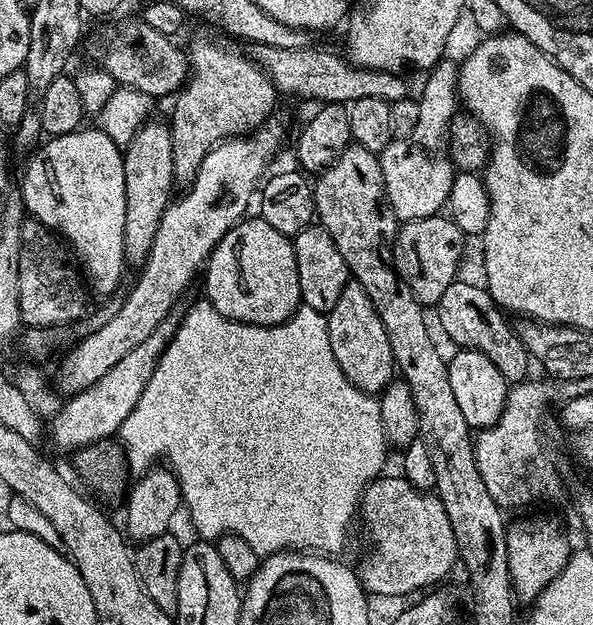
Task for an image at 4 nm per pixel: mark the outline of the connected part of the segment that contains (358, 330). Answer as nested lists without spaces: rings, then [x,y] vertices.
[[[349,282],[346,290],[342,290],[334,310],[326,315],[330,350],[334,350],[338,366],[342,366],[342,374],[346,374],[348,381],[358,390],[373,394],[383,392],[384,387],[392,383],[398,369],[390,350],[390,338],[386,338],[386,326],[382,326],[382,318],[378,318],[378,310],[374,310],[370,294],[366,294],[360,284]]]

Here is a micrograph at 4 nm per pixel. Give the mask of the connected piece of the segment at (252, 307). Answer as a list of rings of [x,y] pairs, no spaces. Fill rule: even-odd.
[[[248,219],[233,226],[209,256],[203,273],[204,288],[208,291],[206,300],[227,320],[269,328],[284,324],[301,307],[298,262],[289,237],[274,230],[270,222]]]

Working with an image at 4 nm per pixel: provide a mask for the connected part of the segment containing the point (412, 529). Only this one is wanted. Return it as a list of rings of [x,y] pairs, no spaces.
[[[384,474],[373,480],[360,498],[358,516],[361,521],[364,519],[364,528],[368,531],[369,538],[372,539],[372,553],[361,562],[360,568],[358,567],[358,575],[360,577],[360,582],[364,585],[364,590],[367,593],[402,595],[408,598],[412,596],[411,592],[416,592],[419,588],[424,588],[422,590],[428,590],[433,586],[439,585],[436,583],[438,583],[452,567],[457,567],[460,551],[458,550],[458,542],[454,538],[454,526],[450,526],[450,518],[446,514],[446,506],[442,506],[440,497],[436,495],[435,491],[428,490],[423,492],[421,489],[414,487],[411,482],[404,479],[403,475],[388,475],[389,474]]]

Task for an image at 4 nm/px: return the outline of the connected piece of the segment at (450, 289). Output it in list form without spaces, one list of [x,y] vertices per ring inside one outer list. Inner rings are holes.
[[[457,278],[450,286],[446,286],[442,298],[434,306],[434,312],[440,319],[441,330],[457,344],[457,349],[486,354],[486,358],[490,358],[490,362],[494,362],[494,366],[502,370],[509,385],[519,384],[529,375],[530,357],[520,340],[520,333],[515,327],[508,325],[509,317],[494,302],[487,287],[480,285],[479,288],[468,280]]]

